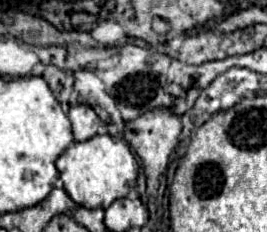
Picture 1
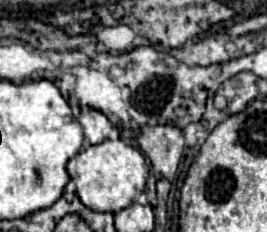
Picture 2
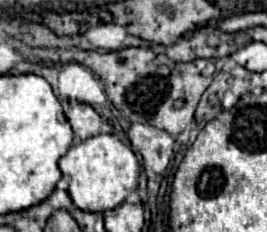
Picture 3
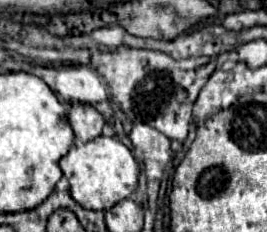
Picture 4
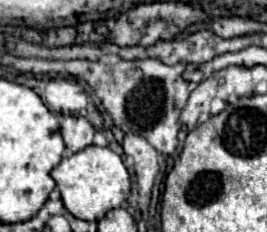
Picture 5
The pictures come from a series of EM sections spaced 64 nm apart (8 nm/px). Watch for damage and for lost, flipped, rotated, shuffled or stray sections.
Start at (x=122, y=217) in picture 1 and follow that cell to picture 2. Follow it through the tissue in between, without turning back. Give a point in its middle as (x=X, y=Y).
(x=137, y=220)

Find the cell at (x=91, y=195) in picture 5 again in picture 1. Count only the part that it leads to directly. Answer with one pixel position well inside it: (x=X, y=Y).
(x=97, y=172)

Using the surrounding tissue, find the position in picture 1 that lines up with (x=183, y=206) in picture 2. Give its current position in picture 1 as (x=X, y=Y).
(x=173, y=202)

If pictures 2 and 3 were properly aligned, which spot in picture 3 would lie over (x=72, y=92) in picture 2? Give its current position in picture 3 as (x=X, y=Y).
(x=61, y=86)

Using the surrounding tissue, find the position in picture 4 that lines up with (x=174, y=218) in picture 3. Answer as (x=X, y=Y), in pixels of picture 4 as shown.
(x=174, y=220)

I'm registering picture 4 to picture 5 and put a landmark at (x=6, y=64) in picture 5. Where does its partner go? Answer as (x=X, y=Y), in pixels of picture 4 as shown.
(x=17, y=53)

